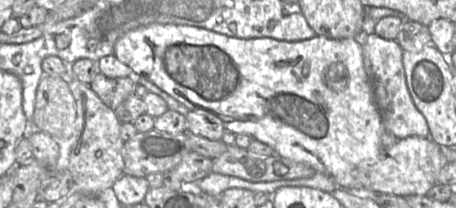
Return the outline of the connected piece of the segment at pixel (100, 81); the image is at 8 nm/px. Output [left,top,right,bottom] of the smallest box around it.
[91,73,135,110]

